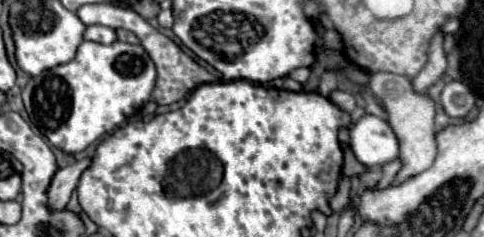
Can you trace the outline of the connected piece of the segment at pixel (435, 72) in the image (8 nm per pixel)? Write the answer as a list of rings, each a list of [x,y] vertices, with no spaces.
[[[438,32],[430,42],[426,66],[418,72],[416,78],[412,78],[412,86],[418,94],[424,94],[432,84],[436,84],[446,70],[446,54],[442,50],[442,42],[444,42],[444,36]]]

